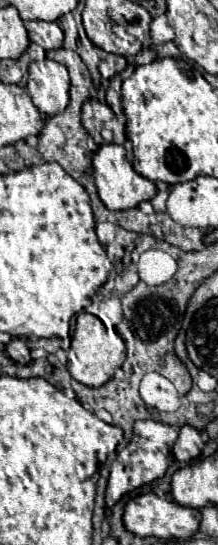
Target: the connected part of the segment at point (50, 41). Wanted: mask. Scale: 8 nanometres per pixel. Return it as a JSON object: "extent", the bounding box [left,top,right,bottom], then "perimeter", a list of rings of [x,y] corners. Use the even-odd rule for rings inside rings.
{"extent":[25,20,63,50],"perimeter":[[[31,20],[25,22],[25,28],[29,32],[31,42],[39,44],[43,50],[57,50],[63,44],[63,30],[57,26],[57,22]]]}

